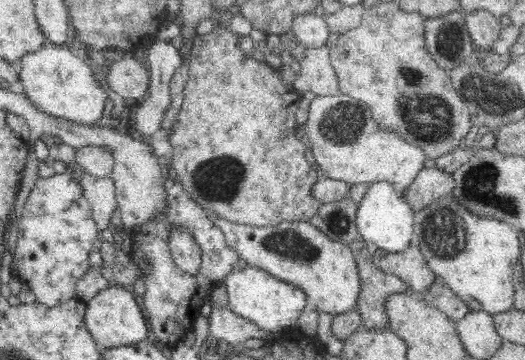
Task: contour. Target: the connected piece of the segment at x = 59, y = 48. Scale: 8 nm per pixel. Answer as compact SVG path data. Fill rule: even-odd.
M47 42L41 49L23 55L21 61L18 63L20 65L20 81L17 88L27 94L27 97L29 97L31 102L33 102L41 112L71 120L81 126L96 125L102 117L105 101L107 101L108 96L105 90L97 84L98 81L94 79L91 66L87 65L85 59L79 58L75 53L72 53L66 44Z

